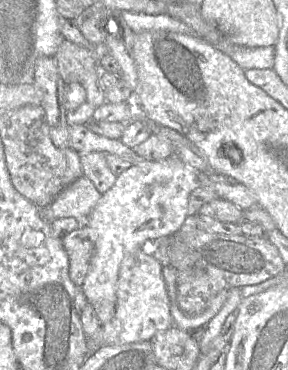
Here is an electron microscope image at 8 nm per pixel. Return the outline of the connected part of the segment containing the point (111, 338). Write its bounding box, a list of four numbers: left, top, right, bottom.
[88,248,174,354]

